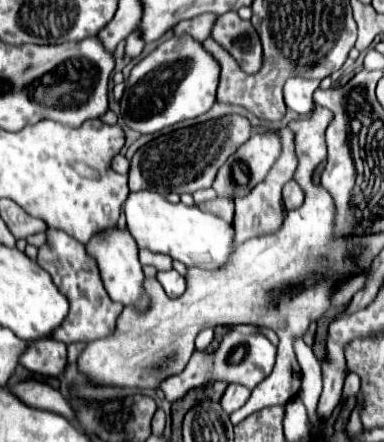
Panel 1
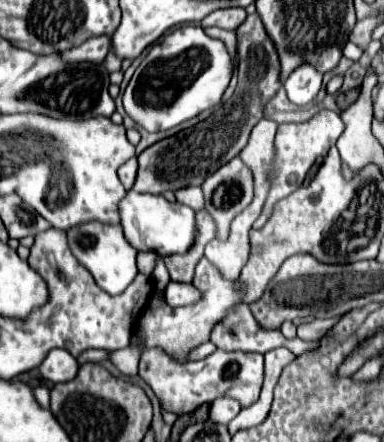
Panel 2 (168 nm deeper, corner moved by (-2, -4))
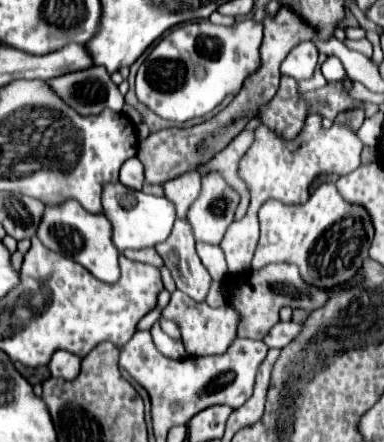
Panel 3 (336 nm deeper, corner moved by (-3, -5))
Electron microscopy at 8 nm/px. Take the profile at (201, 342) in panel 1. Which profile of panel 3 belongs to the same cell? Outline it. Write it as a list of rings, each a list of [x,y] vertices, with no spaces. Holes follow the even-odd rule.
[[[155,324],[155,326],[153,326],[151,336],[153,336],[153,342],[155,342],[155,346],[159,348],[159,352],[161,352],[161,354],[165,354],[167,358],[183,360],[183,358],[187,358],[187,356],[189,356],[189,354],[187,354],[187,350],[185,350],[185,346],[183,346],[183,340],[181,340],[181,338],[171,338],[171,336],[163,334],[163,332],[161,332],[161,328],[159,328],[159,324]]]

